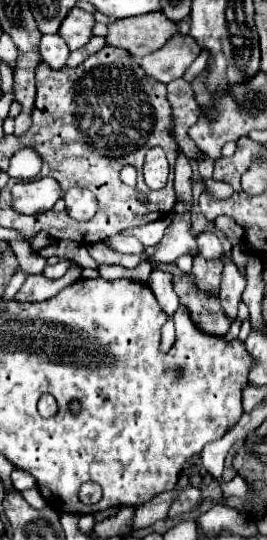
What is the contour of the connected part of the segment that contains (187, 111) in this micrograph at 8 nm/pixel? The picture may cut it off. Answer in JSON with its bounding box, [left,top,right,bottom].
[167,79,201,159]

